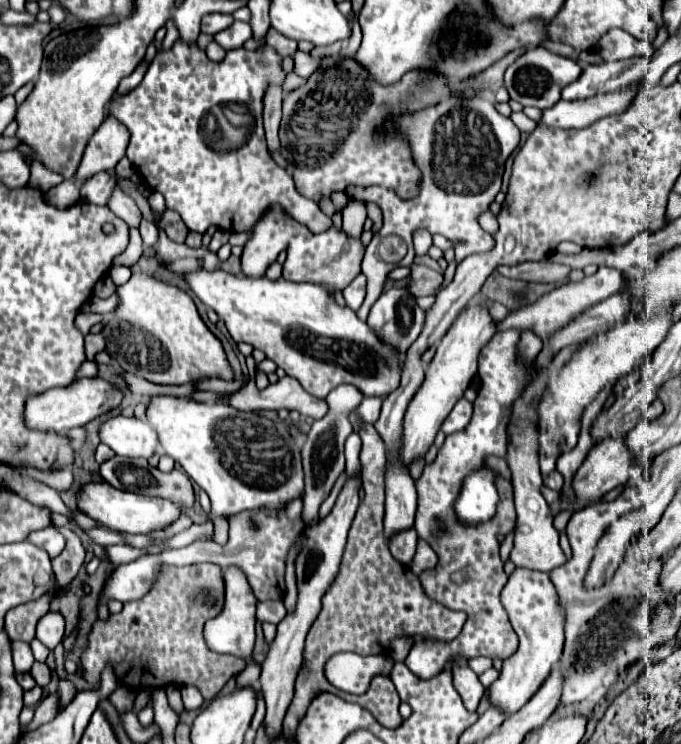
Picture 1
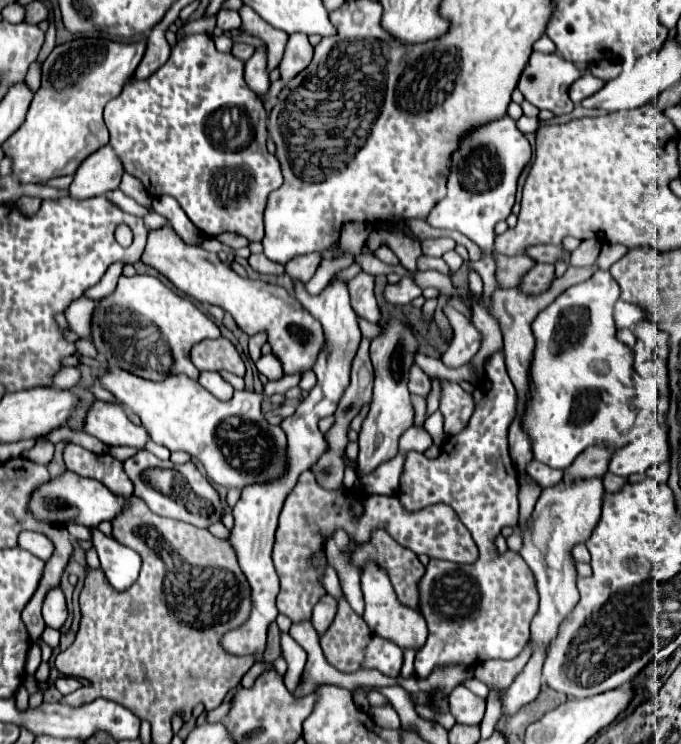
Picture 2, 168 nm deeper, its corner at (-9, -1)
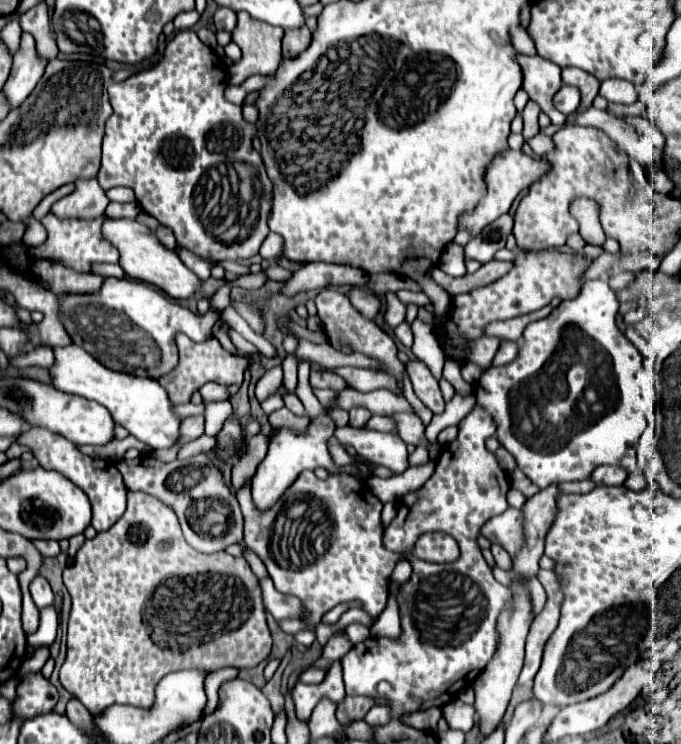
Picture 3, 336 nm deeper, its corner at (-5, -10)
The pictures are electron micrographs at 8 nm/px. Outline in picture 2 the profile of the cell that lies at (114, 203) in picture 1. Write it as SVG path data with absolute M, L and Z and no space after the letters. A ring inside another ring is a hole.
M148 213L148 215L144 215L144 225L146 225L148 229L152 229L152 231L164 227L166 223L168 223L168 219L164 219L164 217L158 215L158 213Z

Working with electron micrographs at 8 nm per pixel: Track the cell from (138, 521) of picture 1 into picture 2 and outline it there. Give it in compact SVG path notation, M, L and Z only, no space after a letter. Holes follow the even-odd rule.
M66 471L62 477L48 481L44 489L36 491L32 497L32 513L42 521L54 521L54 525L62 525L66 521L76 521L86 527L98 527L102 521L112 521L130 505L130 497L118 497L110 489L106 489L100 481L78 477L72 471Z

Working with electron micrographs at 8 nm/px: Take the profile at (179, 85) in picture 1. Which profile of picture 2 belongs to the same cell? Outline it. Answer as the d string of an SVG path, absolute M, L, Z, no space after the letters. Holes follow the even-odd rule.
M206 33L184 35L184 37L176 43L176 47L172 49L170 59L168 59L154 75L150 75L150 77L144 79L144 81L134 81L134 79L130 79L130 81L124 85L122 93L106 105L106 109L104 109L104 121L108 123L110 145L116 149L116 153L120 153L120 159L124 161L126 173L138 177L138 179L142 181L142 185L146 187L148 193L154 193L154 195L168 193L168 195L172 195L172 197L180 203L180 207L184 209L184 213L188 215L188 219L190 219L202 233L206 233L206 235L216 237L216 235L220 235L220 233L224 233L224 231L232 231L232 233L244 235L248 241L262 241L262 237L264 237L262 213L264 213L264 207L266 207L266 199L268 199L268 195L270 195L274 189L278 189L278 187L284 183L284 177L282 177L282 169L280 169L278 159L266 151L266 139L268 139L266 111L262 109L262 101L256 97L256 93L252 93L252 89L250 89L250 87L246 85L246 81L244 81L244 61L242 61L242 59L234 57L232 53L220 53L220 51L216 51L212 37L206 35ZM224 169L244 169L244 171L250 175L248 189L246 189L246 191L238 197L238 201L232 203L232 205L224 205L224 203L222 203L222 197L220 197L220 191L222 191L222 189L220 189L220 185L218 185L218 181L216 181L216 177L224 175Z

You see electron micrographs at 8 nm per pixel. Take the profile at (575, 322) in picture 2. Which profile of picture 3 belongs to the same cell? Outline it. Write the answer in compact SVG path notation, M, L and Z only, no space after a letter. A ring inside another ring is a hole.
M588 280L582 286L582 292L578 294L578 298L562 302L558 308L554 308L550 312L550 316L546 316L546 318L542 318L538 322L530 322L526 326L526 330L522 334L522 340L518 342L518 356L516 356L514 362L510 362L506 366L498 366L498 368L494 368L494 366L488 368L484 372L484 376L478 380L478 384L476 384L476 390L474 390L476 392L476 404L482 406L484 412L488 412L492 416L492 420L496 424L496 438L498 438L498 442L514 456L516 466L540 490L544 490L544 488L548 488L552 484L566 482L566 480L586 480L592 474L592 470L596 466L600 466L600 464L620 466L628 474L632 474L632 472L638 470L638 464L636 464L638 440L644 434L644 430L648 428L648 414L654 408L656 392L654 392L654 378L646 372L646 368L642 364L640 352L634 348L634 344L616 326L616 312L618 312L618 308L620 308L620 304L616 300L616 294L608 286L608 282L604 282L604 280Z

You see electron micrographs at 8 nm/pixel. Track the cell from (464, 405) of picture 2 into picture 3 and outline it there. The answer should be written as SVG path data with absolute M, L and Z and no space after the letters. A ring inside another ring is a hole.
M410 360L406 364L406 374L412 382L414 394L434 412L440 414L444 410L444 398L438 388L438 380L432 376L432 372L420 362L420 360Z

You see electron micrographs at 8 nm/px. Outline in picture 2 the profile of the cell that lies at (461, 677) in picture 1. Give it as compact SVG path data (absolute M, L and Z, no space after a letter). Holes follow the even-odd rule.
M458 685L450 693L450 713L456 717L458 723L464 725L478 725L486 711L486 699L474 695L464 685Z

